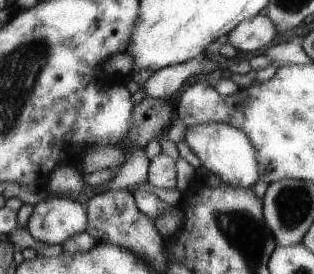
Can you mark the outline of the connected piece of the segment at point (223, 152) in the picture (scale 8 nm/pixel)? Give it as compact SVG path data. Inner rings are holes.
M204 122L200 125L187 126L182 142L196 154L207 171L218 175L228 186L235 188L251 188L259 179L257 159L254 148L247 135L238 128L228 124Z

